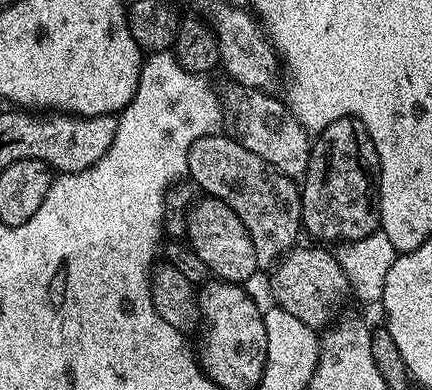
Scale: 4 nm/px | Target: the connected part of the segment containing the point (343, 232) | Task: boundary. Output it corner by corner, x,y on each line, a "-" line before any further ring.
343,117
332,121
320,132
317,132
316,138
310,144
310,156
308,157
308,169
304,176
304,182
300,187
300,194
302,197
302,226
305,234
310,234
311,240
317,241
322,245
338,245
343,241
349,241
351,239
363,239
368,237
371,233
379,230
380,220
378,217
378,201
376,198
376,180
378,177
378,154
376,149
372,145
372,137
368,133
368,129
362,124
359,119
352,119
349,117

